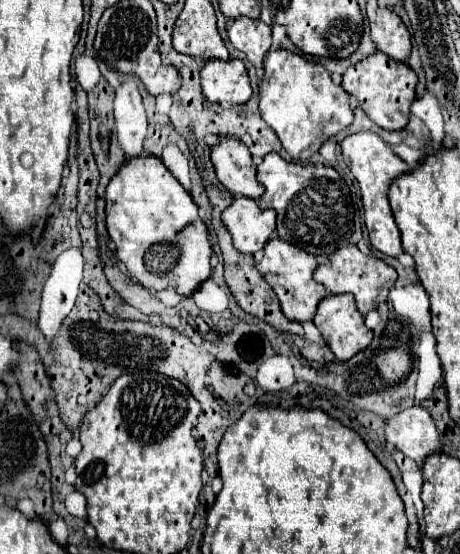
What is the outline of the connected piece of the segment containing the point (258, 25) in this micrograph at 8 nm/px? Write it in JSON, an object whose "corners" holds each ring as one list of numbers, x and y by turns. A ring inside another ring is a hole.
{"corners":[[239,17,229,23,227,37,255,67,263,65,263,57,271,47,271,25,265,25,261,19]]}

